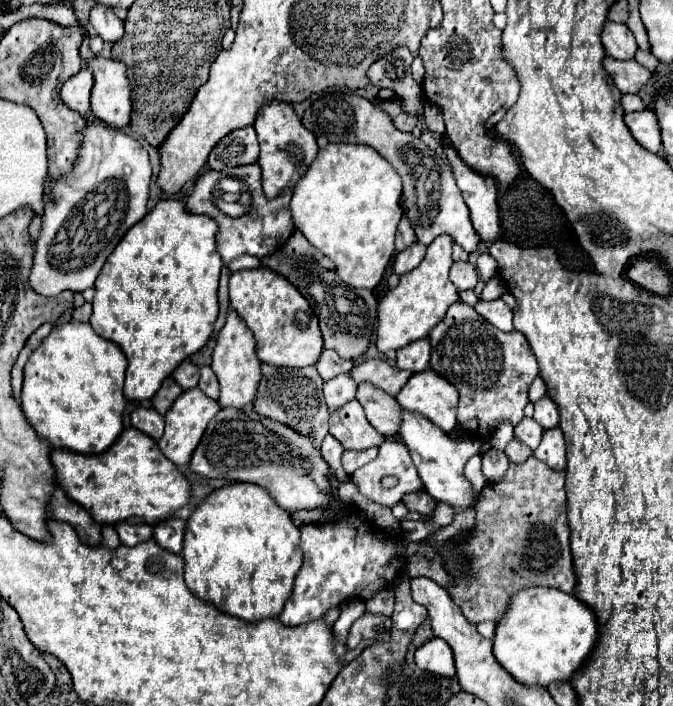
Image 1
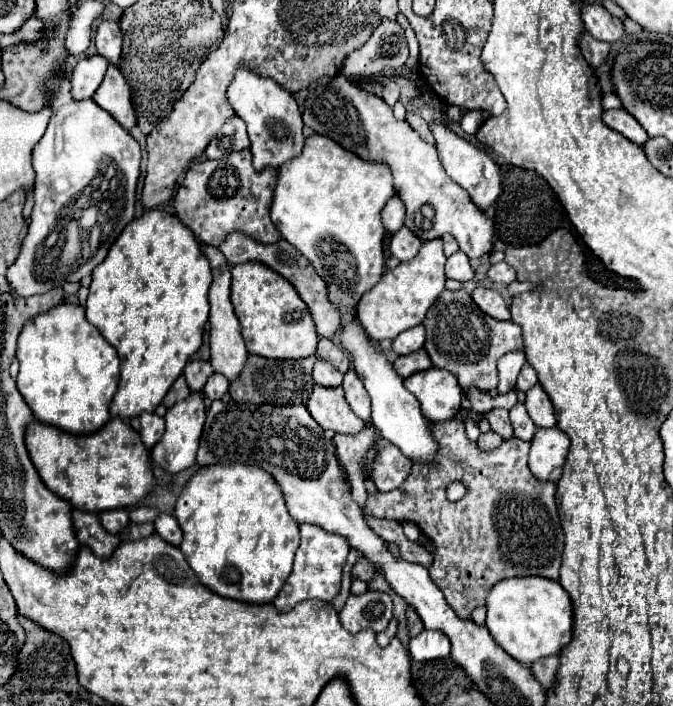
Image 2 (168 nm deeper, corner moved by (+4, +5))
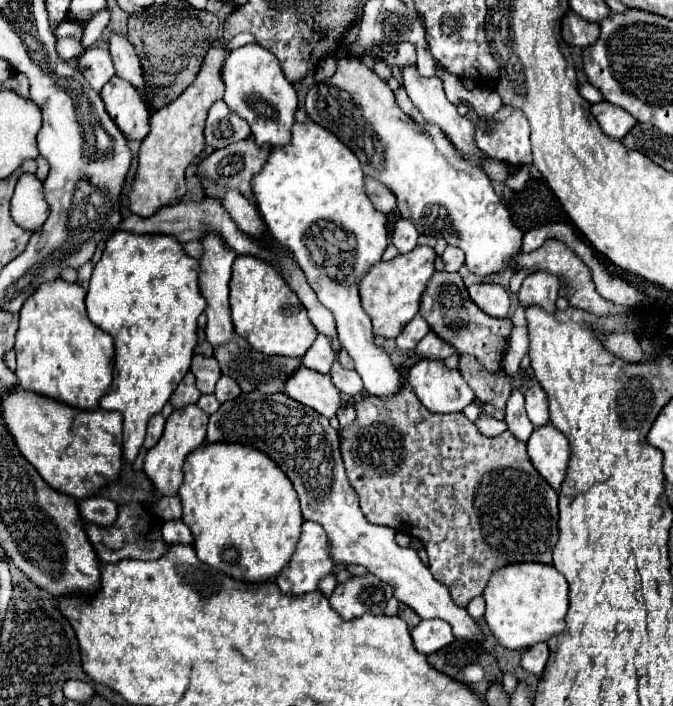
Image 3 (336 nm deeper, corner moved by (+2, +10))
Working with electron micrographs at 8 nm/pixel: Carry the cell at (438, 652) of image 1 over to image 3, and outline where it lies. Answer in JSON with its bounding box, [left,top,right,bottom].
[410,620,454,654]

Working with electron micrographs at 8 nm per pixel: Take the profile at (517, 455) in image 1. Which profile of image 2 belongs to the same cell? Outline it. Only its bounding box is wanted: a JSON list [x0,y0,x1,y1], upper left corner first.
[486,409,514,439]

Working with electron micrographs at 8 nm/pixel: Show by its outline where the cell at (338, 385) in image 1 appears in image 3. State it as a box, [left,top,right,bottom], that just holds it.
[302,334,336,374]

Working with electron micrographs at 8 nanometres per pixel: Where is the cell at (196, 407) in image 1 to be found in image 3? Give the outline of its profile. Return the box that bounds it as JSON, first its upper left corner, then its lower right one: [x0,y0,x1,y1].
[144,404,208,496]

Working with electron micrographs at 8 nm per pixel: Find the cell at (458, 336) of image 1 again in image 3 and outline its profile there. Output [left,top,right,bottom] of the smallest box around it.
[420,270,512,370]

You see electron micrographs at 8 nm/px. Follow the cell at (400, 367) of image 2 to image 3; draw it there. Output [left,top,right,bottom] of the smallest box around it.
[416,332,456,360]

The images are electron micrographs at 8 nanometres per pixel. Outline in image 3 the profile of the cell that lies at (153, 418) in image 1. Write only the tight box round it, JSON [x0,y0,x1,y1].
[144,414,164,448]

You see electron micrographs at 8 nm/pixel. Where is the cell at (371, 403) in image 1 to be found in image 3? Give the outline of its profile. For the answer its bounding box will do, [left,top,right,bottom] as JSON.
[330,360,362,396]

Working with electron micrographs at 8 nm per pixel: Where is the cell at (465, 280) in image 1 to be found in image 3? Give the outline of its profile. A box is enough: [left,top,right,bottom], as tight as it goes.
[442,246,464,272]

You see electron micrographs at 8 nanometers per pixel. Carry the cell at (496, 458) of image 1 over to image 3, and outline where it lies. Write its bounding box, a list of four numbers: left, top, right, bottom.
[474,412,506,436]

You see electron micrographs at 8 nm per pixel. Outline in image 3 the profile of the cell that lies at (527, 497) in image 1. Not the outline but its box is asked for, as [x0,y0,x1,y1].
[338,380,558,606]

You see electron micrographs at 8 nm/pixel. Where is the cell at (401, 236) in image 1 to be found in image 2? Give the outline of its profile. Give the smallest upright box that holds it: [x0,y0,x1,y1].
[382,195,406,235]

